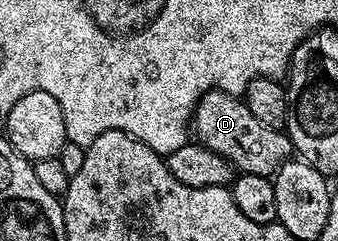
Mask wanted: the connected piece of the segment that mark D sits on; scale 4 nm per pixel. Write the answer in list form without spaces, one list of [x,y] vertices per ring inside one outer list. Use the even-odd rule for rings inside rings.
[[[209,91],[200,97],[194,107],[192,131],[197,142],[223,155],[235,172],[243,175],[256,173],[273,176],[295,154],[294,145],[285,130],[277,131],[268,129],[268,125],[260,125],[241,98],[223,91]]]

